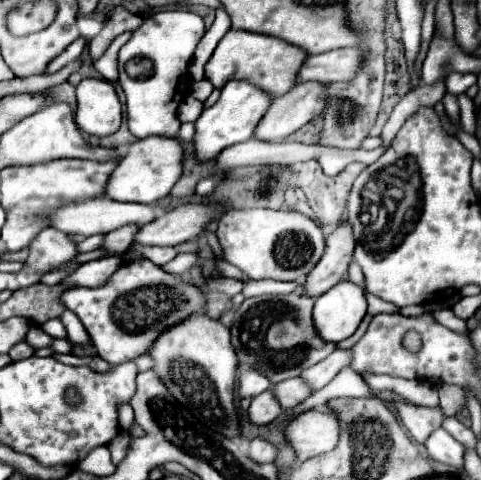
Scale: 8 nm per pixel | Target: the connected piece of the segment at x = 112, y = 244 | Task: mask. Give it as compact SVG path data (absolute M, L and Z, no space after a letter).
M126 224L126 228L118 228L110 234L106 234L106 240L104 240L104 248L108 252L126 252L134 240L134 232L138 228L134 228L134 224Z

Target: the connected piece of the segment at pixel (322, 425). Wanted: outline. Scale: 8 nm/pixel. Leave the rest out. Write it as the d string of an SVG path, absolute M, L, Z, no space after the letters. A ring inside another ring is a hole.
M308 410L286 424L286 438L298 454L298 462L336 448L340 436L338 418L332 412Z

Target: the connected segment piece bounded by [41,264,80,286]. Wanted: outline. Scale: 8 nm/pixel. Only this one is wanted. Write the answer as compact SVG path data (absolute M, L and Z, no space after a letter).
M75 264L72 267L67 268L65 270L56 270L56 271L49 272L48 274L45 274L41 278L41 283L46 284L48 286L58 285L67 276L72 274L79 266L80 264Z

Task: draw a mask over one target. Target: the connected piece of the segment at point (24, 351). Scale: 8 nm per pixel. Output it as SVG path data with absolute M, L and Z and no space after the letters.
M20 342L20 344L16 344L16 346L10 350L10 358L12 358L12 360L28 358L28 356L32 356L32 354L34 354L34 348L32 348L30 344L26 344L26 342Z

